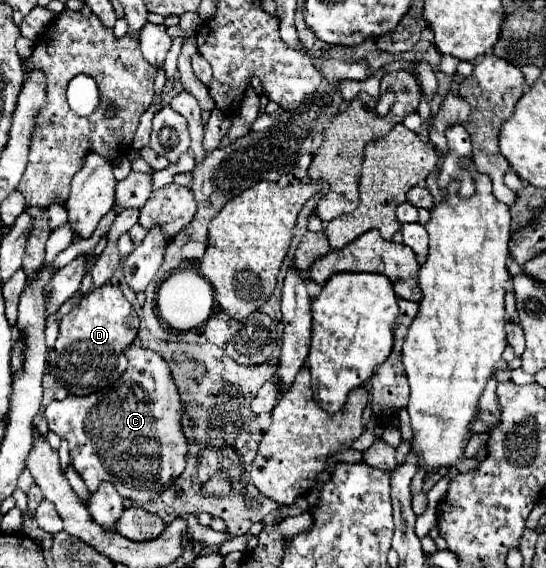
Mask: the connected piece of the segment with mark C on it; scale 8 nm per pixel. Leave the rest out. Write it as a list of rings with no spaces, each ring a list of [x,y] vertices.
[[[136,342],[126,348],[128,368],[118,378],[118,382],[104,394],[94,392],[88,396],[70,394],[64,400],[52,400],[44,416],[48,418],[50,430],[54,430],[60,438],[68,440],[70,458],[88,490],[96,490],[100,482],[108,480],[116,486],[122,498],[130,498],[134,502],[148,502],[158,498],[158,494],[168,488],[186,466],[186,438],[180,430],[180,394],[170,374],[168,362],[158,356],[158,352],[148,350]]]

